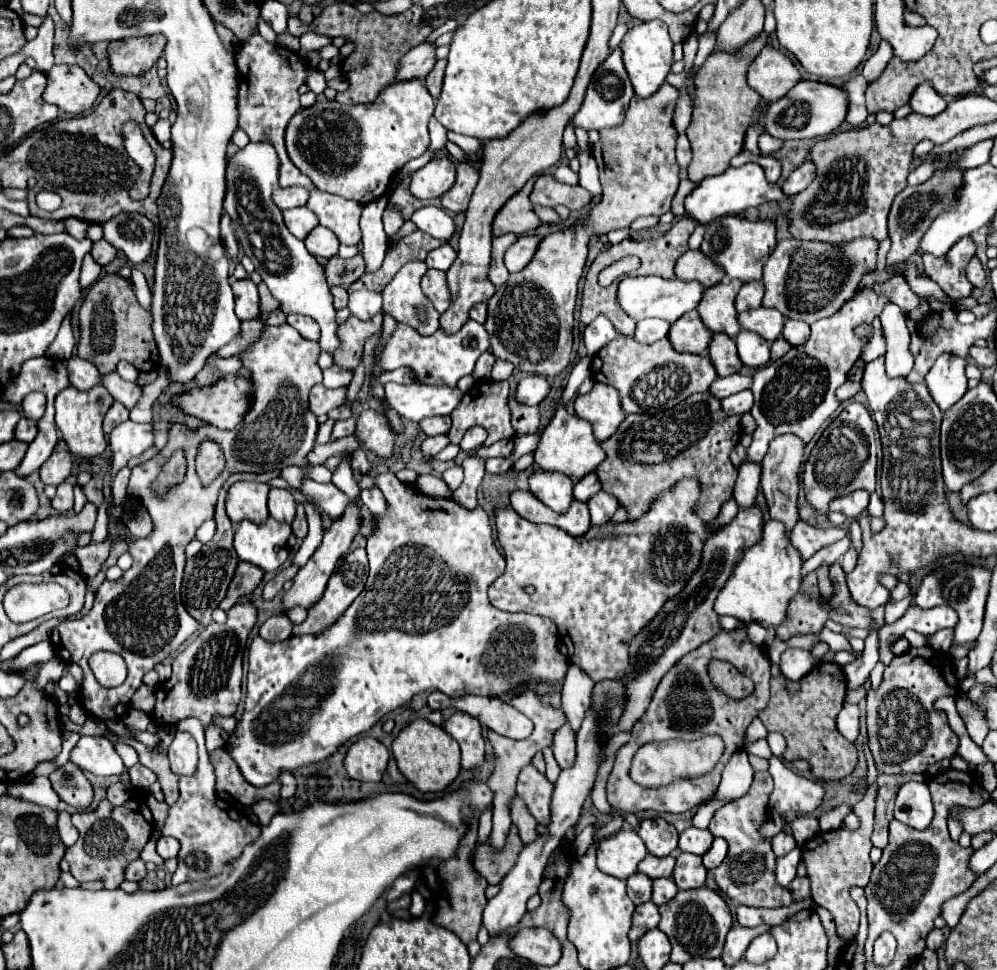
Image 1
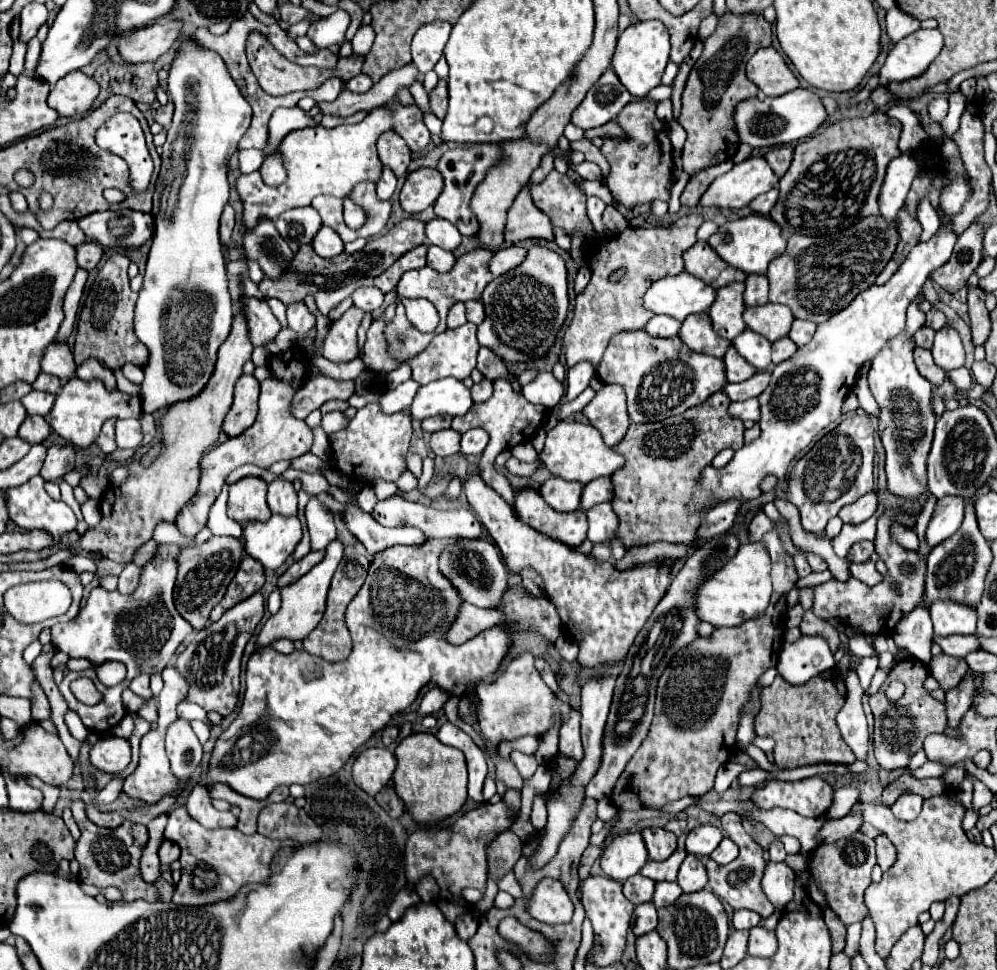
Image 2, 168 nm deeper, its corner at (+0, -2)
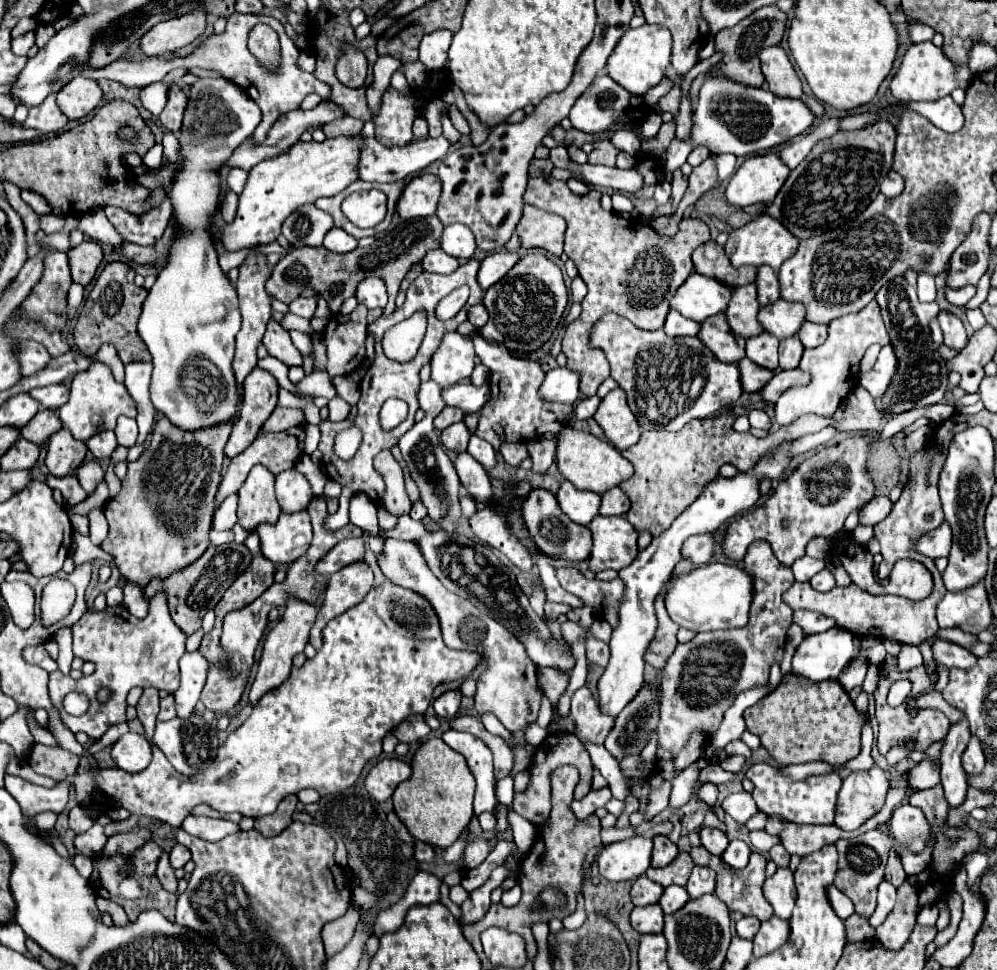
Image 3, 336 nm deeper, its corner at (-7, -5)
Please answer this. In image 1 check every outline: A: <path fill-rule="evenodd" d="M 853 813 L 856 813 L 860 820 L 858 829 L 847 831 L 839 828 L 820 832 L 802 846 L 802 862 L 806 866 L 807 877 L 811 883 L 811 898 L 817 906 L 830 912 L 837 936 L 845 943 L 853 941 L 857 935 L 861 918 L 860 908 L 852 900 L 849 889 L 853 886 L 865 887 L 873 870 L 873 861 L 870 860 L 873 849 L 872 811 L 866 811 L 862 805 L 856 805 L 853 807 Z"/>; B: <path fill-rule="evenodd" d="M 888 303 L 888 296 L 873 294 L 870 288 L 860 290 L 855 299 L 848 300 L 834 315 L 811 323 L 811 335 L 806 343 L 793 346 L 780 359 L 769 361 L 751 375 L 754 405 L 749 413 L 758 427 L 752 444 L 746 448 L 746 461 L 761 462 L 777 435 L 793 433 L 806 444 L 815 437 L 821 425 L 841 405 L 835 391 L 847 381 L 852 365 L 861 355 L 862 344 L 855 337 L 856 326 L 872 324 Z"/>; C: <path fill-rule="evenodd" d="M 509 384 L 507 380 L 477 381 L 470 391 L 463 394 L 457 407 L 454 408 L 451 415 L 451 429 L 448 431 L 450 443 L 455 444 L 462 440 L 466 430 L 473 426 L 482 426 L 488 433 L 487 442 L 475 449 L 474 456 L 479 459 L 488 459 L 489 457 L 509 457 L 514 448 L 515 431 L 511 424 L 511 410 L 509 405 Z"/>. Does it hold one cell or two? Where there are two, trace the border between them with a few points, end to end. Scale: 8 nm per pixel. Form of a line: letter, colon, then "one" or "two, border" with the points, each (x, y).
A: one
B: one
C: two, border (512, 438), (501, 438), (491, 444), (484, 445)

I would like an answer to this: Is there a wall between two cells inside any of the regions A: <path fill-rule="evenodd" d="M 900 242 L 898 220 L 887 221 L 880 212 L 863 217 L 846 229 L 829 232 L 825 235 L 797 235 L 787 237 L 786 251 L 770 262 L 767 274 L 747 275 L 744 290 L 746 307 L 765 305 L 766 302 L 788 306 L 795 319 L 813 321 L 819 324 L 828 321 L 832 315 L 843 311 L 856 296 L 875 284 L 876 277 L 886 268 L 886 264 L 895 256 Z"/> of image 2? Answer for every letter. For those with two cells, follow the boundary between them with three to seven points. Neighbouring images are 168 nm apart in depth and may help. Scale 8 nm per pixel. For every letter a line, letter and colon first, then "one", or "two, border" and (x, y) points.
A: two, border (767, 274), (768, 288), (769, 301)

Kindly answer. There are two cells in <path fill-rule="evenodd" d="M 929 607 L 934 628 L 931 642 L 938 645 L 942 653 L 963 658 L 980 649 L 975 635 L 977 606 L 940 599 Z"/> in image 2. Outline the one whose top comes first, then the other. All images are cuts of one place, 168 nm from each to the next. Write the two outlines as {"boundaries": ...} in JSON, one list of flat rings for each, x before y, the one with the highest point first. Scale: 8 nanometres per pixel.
{"boundaries":[[[940,599,929,607,934,634,939,636,975,635,977,606,958,603,951,599]],[[954,634,949,636,932,635,932,643,941,648,942,653,951,657,963,658,974,650,979,650,976,635]]]}

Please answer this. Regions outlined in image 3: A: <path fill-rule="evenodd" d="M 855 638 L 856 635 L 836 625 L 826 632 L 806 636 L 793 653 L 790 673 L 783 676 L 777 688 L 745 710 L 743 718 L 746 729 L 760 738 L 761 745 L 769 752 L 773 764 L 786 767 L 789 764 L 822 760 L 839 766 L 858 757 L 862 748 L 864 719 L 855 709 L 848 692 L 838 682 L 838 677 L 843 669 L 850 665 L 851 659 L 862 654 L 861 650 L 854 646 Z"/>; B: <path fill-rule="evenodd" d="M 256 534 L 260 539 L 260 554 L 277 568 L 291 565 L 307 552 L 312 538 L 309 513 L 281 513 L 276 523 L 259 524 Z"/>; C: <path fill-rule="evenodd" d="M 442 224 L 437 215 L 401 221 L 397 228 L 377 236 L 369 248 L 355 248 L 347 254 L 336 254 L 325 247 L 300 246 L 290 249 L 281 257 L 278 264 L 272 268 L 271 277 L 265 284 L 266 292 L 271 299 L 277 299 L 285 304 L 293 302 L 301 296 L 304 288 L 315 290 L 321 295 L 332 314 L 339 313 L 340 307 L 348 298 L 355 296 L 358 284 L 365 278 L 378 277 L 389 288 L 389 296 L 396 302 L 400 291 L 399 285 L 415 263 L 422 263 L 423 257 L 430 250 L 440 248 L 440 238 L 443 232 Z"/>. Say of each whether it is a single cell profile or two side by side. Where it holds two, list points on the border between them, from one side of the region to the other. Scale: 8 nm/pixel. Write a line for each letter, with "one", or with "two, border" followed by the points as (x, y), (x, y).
A: two, border (790, 673), (795, 673), (816, 682), (826, 679), (837, 680)
B: one
C: one

